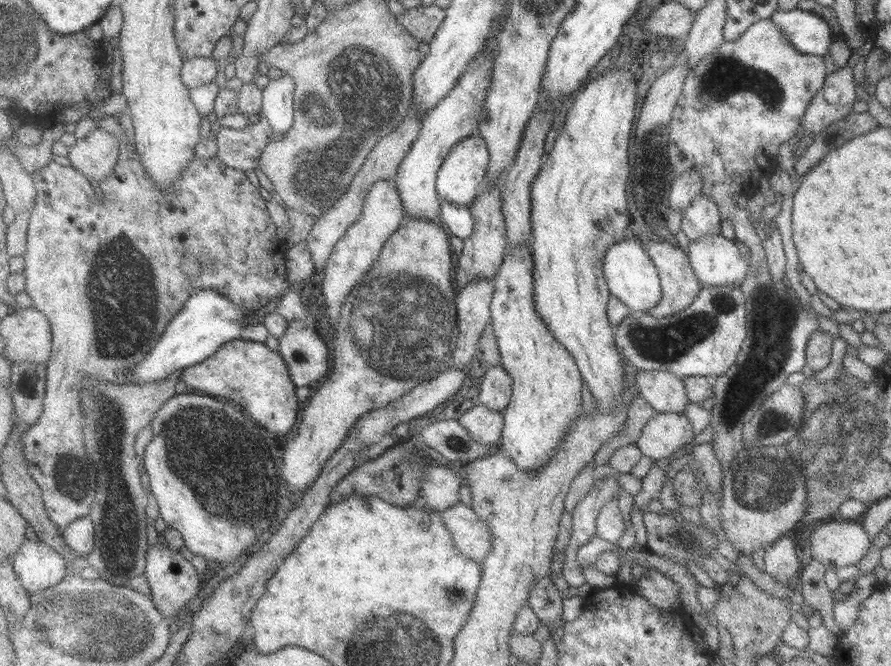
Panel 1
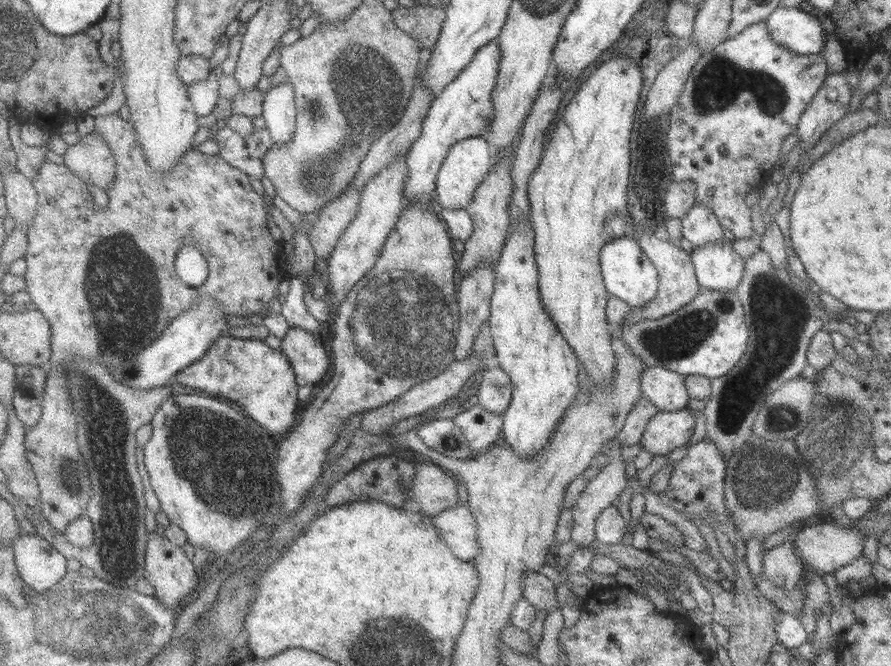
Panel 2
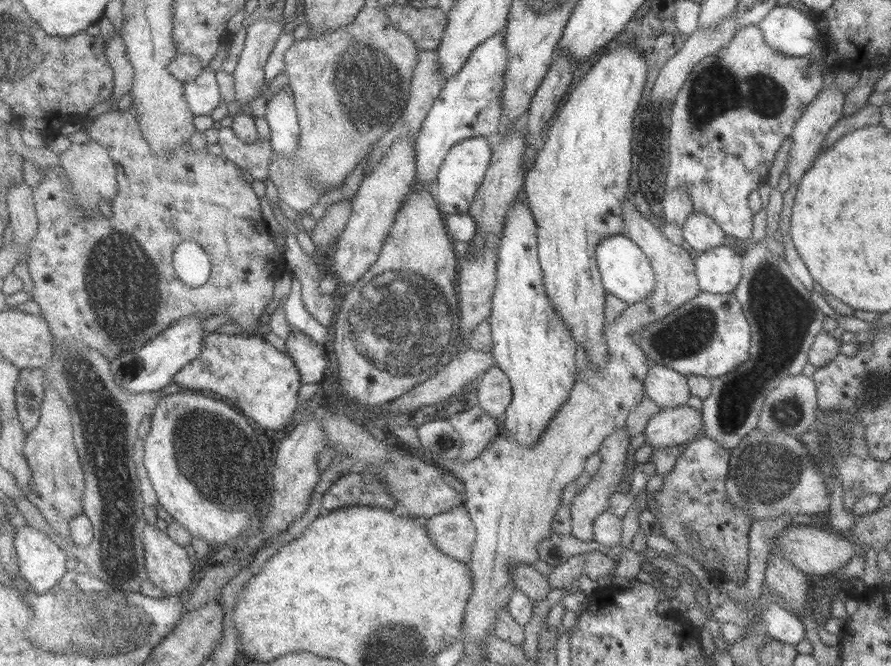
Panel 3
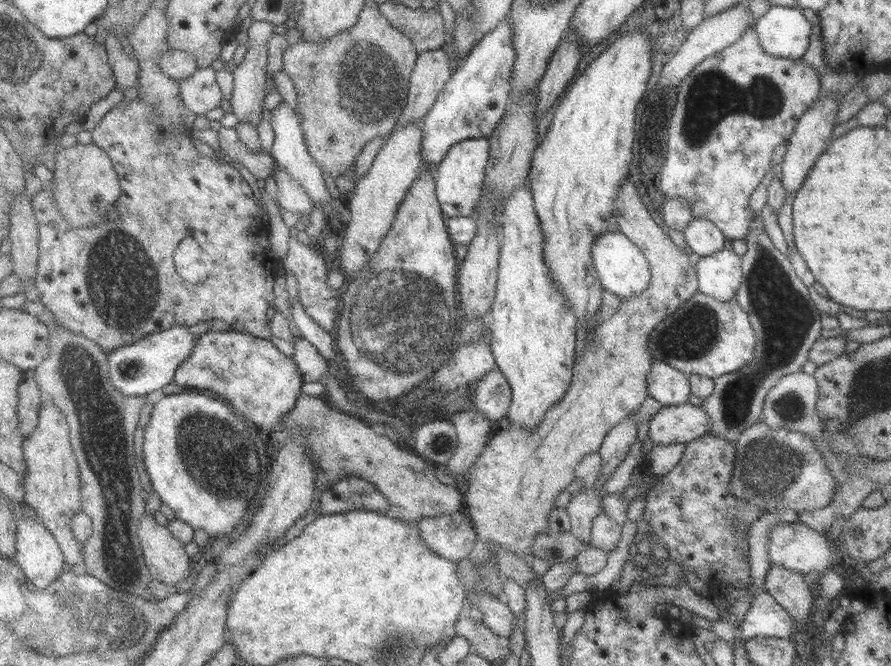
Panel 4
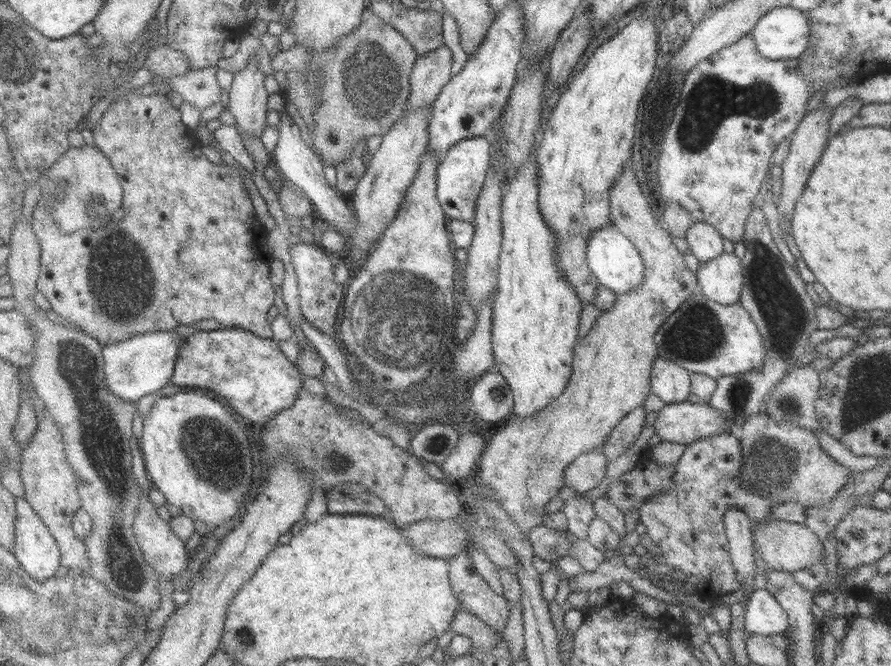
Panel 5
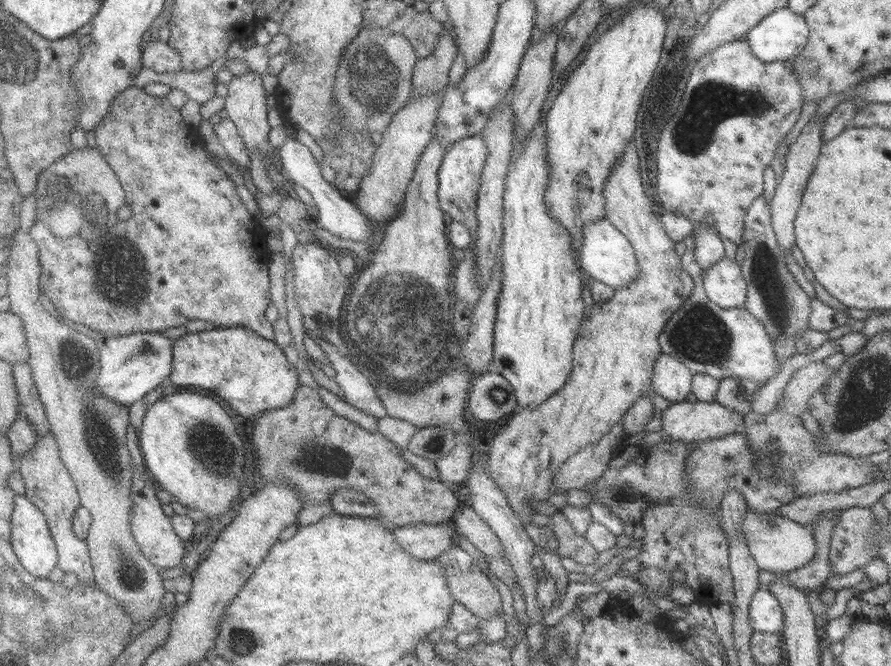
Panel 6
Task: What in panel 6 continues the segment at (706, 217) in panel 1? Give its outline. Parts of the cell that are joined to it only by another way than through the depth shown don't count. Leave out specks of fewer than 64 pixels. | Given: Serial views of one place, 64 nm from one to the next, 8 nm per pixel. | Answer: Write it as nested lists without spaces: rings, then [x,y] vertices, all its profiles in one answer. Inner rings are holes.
[[[702,227],[694,234],[694,255],[702,272],[708,270],[716,261],[724,260],[725,248],[720,234],[714,229]]]

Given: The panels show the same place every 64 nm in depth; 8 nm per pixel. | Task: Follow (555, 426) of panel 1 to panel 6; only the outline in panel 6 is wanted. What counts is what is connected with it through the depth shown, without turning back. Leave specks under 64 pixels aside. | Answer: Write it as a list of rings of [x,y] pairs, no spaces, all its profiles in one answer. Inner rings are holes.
[[[541,120],[538,123],[537,130],[533,132],[531,139],[525,144],[525,147],[520,151],[520,155],[516,157],[514,166],[509,173],[507,182],[507,195],[505,201],[507,204],[507,211],[505,214],[505,239],[503,242],[503,273],[504,273],[504,288],[499,302],[499,313],[496,327],[496,344],[495,344],[495,364],[493,369],[498,373],[503,374],[515,387],[517,398],[519,399],[519,410],[524,408],[536,408],[541,404],[548,402],[552,396],[556,396],[560,391],[567,386],[571,379],[572,373],[575,371],[575,342],[579,339],[582,333],[584,321],[586,319],[586,302],[584,302],[584,288],[582,288],[583,271],[579,268],[578,251],[576,251],[576,240],[570,231],[559,220],[552,216],[548,210],[546,201],[547,188],[550,184],[551,170],[547,159],[548,154],[548,139],[546,128],[543,127]]]

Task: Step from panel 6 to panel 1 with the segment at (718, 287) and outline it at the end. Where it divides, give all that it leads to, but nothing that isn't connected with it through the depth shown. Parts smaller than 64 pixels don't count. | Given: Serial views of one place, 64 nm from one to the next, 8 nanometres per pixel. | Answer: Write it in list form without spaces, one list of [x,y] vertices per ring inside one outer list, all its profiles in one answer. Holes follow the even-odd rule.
[[[710,233],[691,240],[688,257],[702,286],[740,287],[750,271],[736,240]]]

